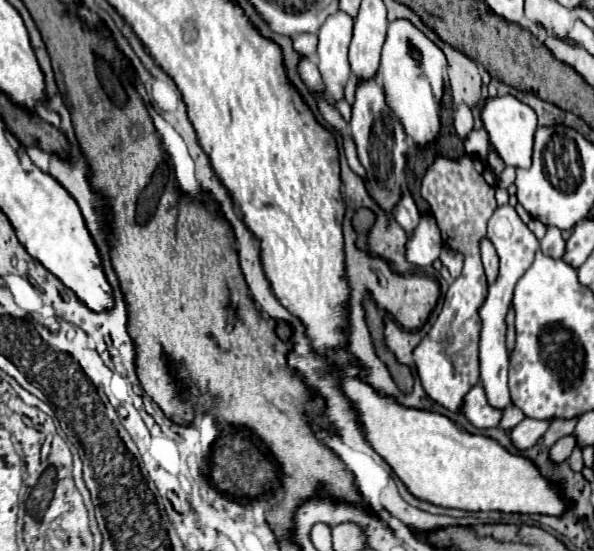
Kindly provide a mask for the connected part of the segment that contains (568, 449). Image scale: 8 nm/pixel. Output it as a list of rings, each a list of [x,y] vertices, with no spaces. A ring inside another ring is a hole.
[[[566,435],[566,437],[562,437],[562,439],[558,439],[554,443],[554,447],[550,449],[550,457],[556,463],[560,463],[560,461],[564,461],[564,459],[570,457],[570,453],[572,453],[574,447],[576,447],[576,437],[574,435]]]

